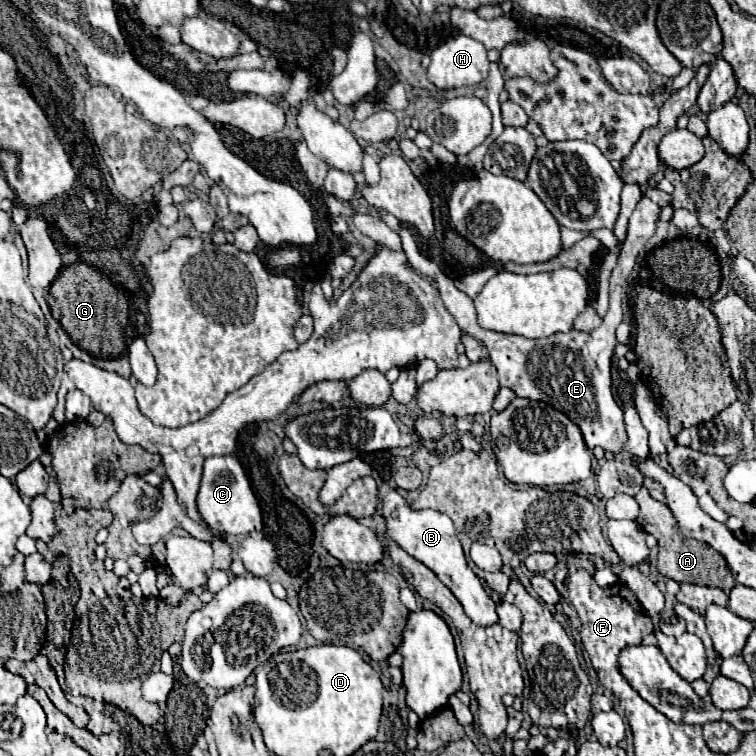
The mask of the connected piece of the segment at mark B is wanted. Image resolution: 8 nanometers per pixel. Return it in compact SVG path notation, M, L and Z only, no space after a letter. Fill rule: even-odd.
M390 490L382 498L382 516L386 522L386 536L392 542L396 542L402 550L406 550L414 560L422 562L438 576L438 580L444 586L448 586L452 590L452 594L460 600L460 604L464 606L464 612L470 616L472 622L476 622L480 626L498 622L498 616L494 610L494 600L490 600L480 578L468 566L464 550L456 538L452 520L446 514L436 512L436 510L414 510L402 494L398 494L396 490Z

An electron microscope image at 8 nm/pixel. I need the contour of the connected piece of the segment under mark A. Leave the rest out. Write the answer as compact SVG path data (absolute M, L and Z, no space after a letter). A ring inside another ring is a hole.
M642 488L634 498L640 504L640 514L636 518L636 524L640 524L648 534L652 534L658 540L656 568L662 576L672 578L676 582L690 582L690 584L698 584L698 586L714 586L714 588L720 588L726 593L731 591L736 581L720 552L716 552L712 546L708 546L704 542L686 538L680 532L678 520L674 518L670 508L664 502L656 502L648 494L646 488Z

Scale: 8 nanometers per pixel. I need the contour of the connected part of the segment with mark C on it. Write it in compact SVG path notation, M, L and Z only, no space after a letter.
M234 456L208 458L204 462L204 474L202 474L202 484L200 484L196 504L202 520L214 532L238 536L238 534L250 534L254 530L262 530L262 512L258 500L250 488L244 468Z

